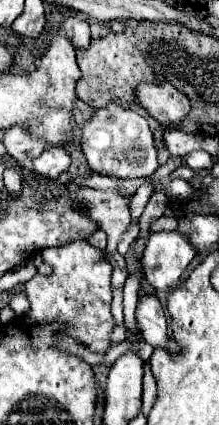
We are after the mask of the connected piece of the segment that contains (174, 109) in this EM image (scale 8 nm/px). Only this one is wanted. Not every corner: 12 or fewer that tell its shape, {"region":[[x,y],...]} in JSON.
{"region":[[141,83],[133,101],[175,129],[191,101],[171,83]]}

